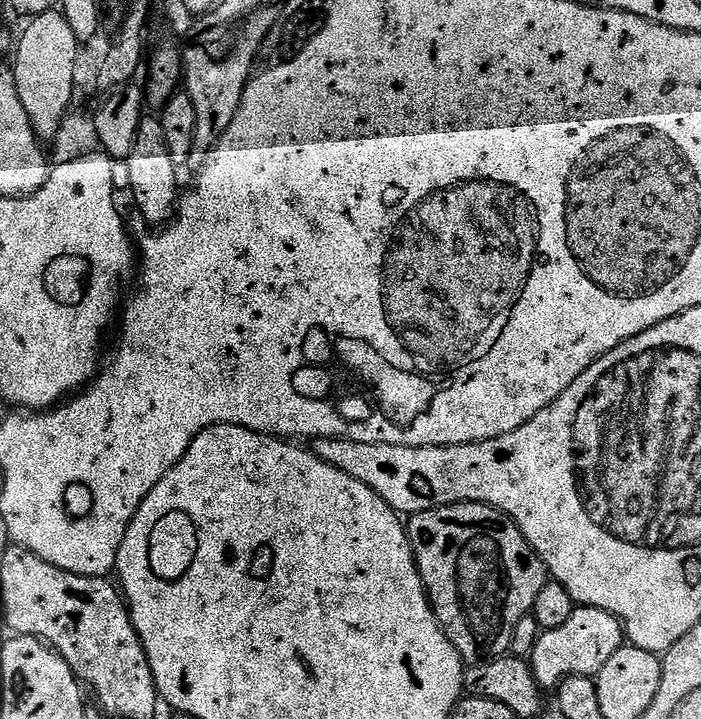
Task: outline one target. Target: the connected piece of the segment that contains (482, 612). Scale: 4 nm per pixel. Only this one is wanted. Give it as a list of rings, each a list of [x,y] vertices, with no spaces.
[[[442,504],[409,515],[406,527],[436,620],[465,665],[505,655],[515,628],[531,613],[534,598],[550,579],[522,530],[503,512],[485,504]]]

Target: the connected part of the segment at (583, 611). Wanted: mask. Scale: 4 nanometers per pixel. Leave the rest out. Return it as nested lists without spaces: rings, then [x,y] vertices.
[[[578,606],[572,611],[569,620],[564,625],[549,628],[539,633],[530,655],[532,673],[536,681],[540,683],[541,689],[555,690],[559,687],[561,680],[566,679],[568,676],[595,677],[596,673],[602,670],[602,666],[606,666],[608,659],[619,648],[625,647],[625,644],[624,626],[617,616],[611,616],[606,610]]]

